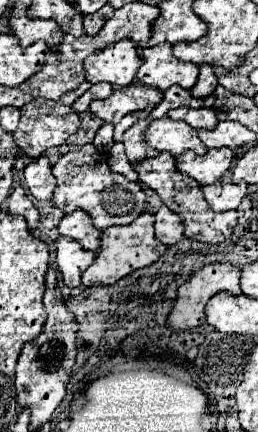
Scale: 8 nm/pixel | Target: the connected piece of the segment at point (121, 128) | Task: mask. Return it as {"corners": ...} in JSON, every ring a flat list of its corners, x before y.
{"corners":[[147,108,147,112,137,112,135,116,125,116,117,126,115,126,115,142,123,142,121,140,121,136,123,136,123,132,131,126,131,124,135,124,137,120,141,120,143,116,147,116,151,112,151,108]]}

